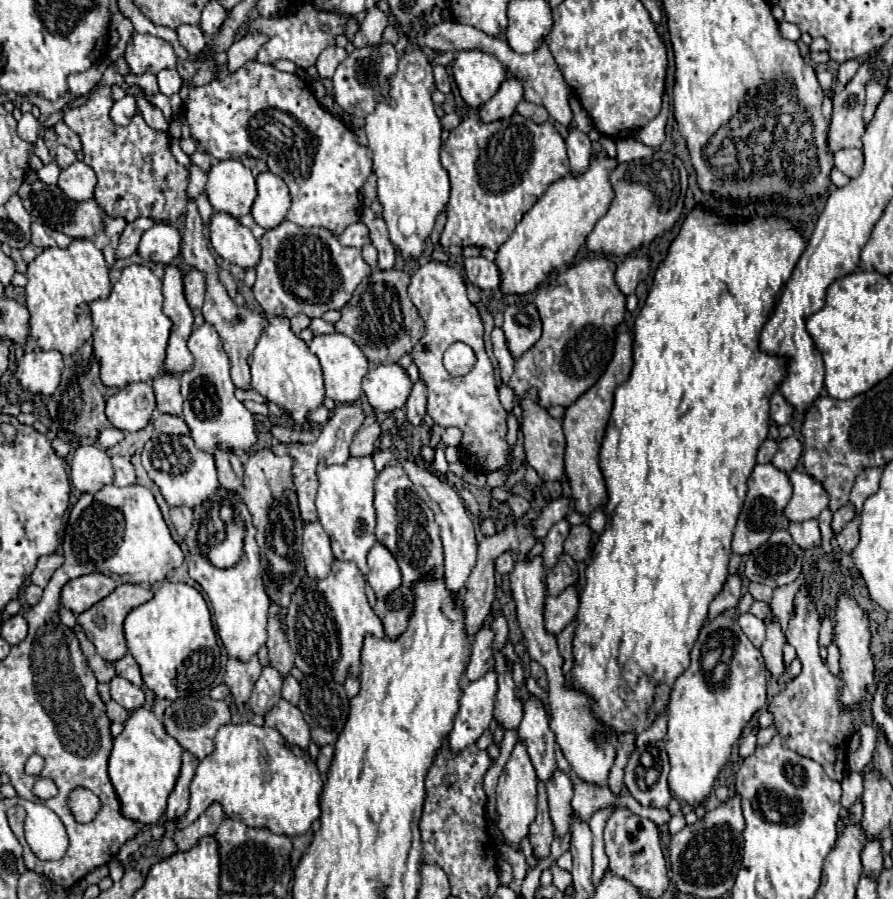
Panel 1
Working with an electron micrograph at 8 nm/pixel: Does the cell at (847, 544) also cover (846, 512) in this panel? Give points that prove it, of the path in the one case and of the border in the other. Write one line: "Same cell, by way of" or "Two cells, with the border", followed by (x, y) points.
Two cells, with the border (836, 535), (838, 535), (838, 533), (841, 533), (842, 529), (844, 529), (844, 527), (848, 525), (848, 523), (850, 523), (852, 519), (855, 518)

